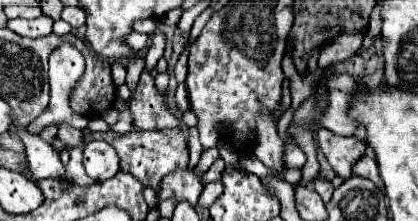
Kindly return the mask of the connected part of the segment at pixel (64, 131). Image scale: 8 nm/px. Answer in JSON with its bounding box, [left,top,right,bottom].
[58,124,82,146]

